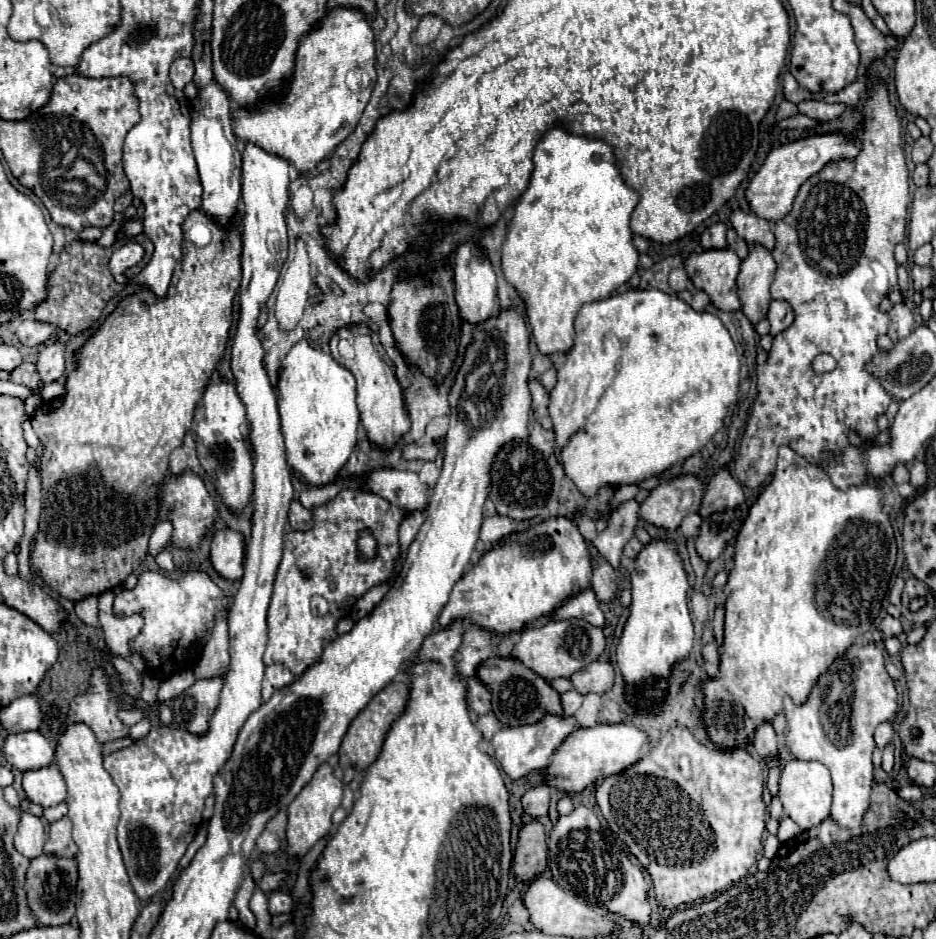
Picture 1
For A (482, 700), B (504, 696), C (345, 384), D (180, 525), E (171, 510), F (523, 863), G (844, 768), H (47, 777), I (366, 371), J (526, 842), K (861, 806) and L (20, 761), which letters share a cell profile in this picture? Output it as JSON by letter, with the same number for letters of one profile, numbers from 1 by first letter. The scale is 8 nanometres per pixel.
{"A":1,"B":2,"C":3,"D":4,"E":4,"F":5,"G":6,"H":7,"I":8,"J":5,"K":6,"L":9}

